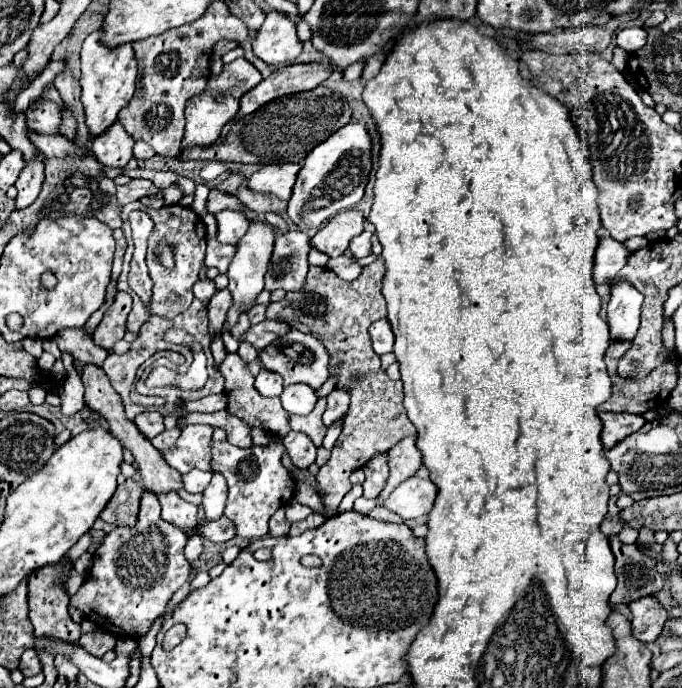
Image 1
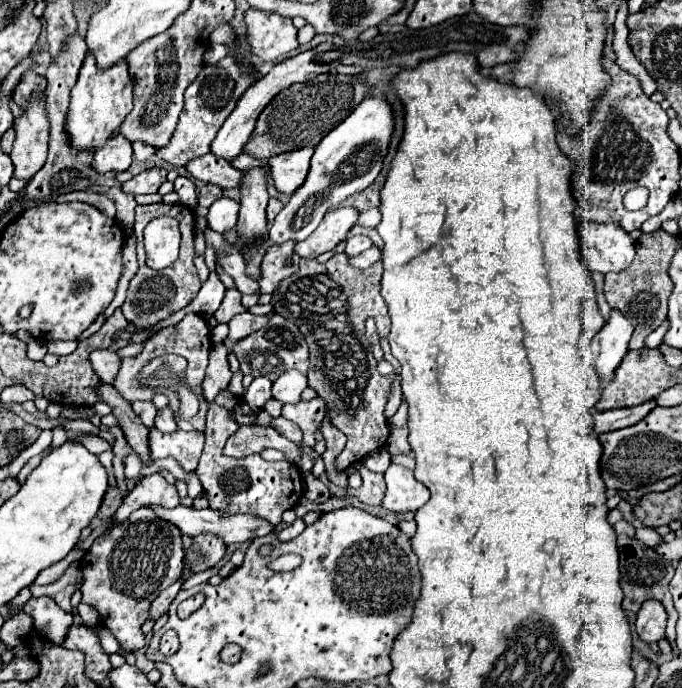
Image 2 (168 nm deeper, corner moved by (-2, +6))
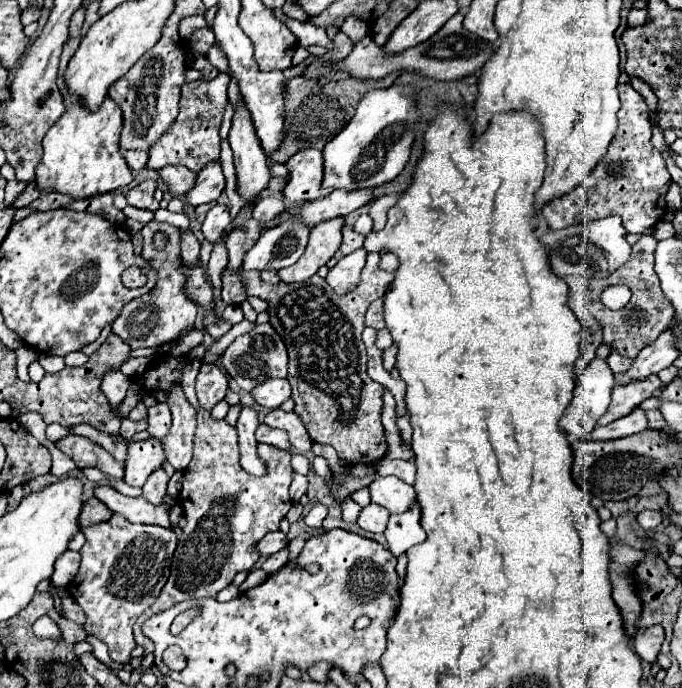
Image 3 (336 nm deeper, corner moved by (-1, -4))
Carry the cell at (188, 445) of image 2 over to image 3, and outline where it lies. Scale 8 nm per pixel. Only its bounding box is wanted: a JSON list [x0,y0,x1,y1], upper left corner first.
[123,439,165,487]

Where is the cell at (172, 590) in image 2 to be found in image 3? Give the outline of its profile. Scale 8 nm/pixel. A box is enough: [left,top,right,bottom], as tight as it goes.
[133,359,293,657]

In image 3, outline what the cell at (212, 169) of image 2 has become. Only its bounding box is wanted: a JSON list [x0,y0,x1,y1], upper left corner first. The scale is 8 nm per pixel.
[157,165,195,195]

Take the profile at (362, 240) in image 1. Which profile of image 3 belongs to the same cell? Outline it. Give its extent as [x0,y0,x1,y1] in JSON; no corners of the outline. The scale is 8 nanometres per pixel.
[325,249,367,295]

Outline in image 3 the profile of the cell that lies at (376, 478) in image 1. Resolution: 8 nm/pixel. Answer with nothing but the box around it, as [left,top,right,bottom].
[357,503,389,533]

